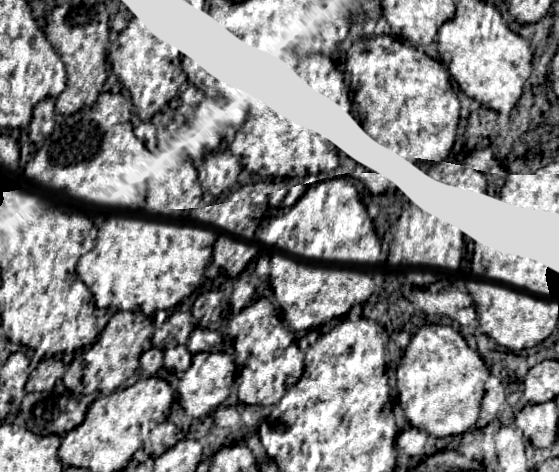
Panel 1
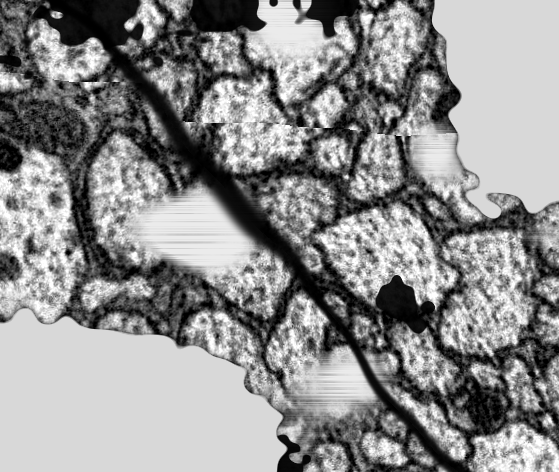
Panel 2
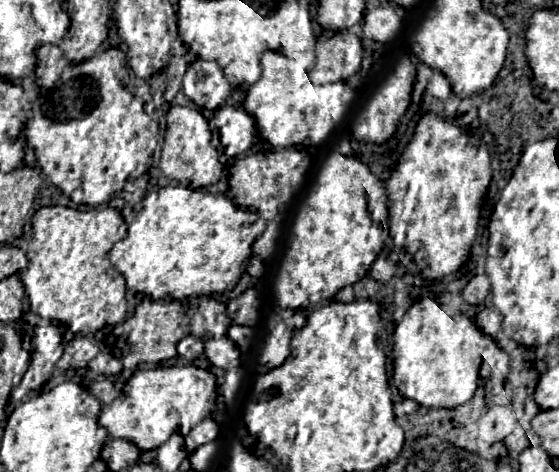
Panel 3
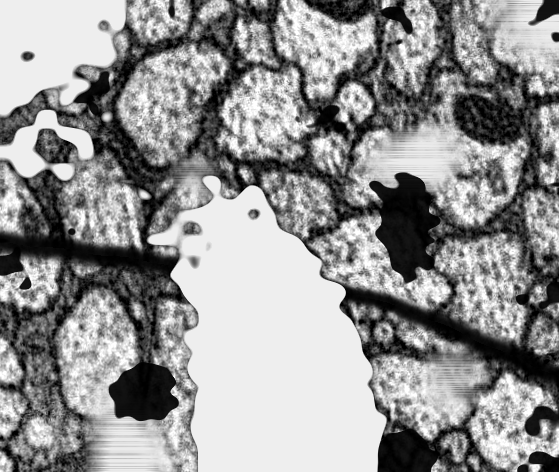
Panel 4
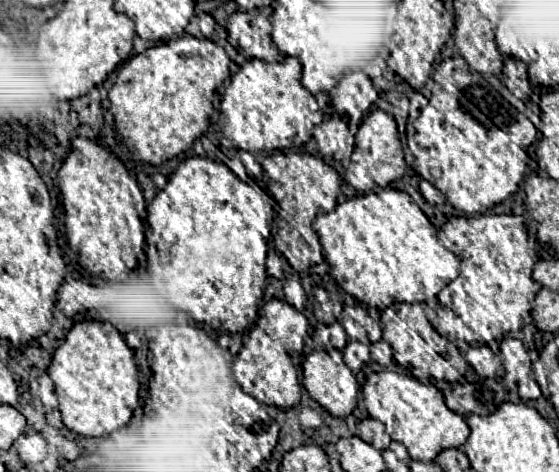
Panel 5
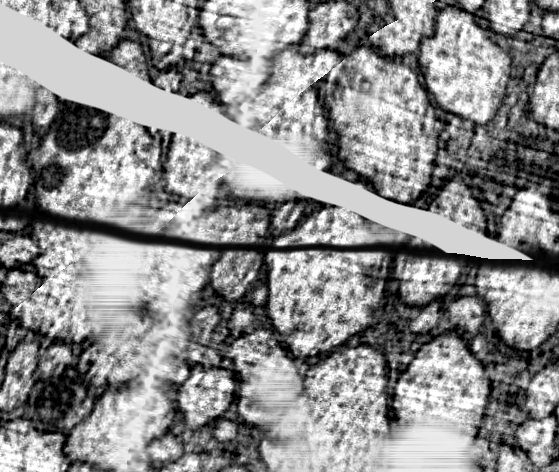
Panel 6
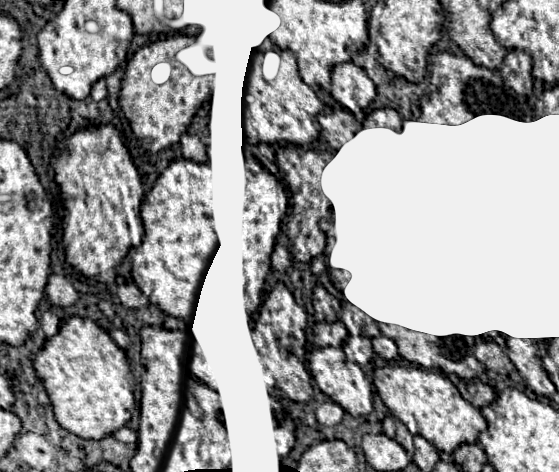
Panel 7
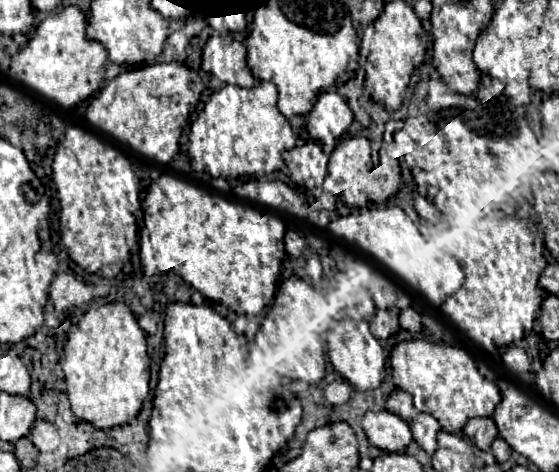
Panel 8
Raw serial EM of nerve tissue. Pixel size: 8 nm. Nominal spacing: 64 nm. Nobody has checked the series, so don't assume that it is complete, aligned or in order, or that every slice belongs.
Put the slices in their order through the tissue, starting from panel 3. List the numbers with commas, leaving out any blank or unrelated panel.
3, 7, 4, 8, 5, 1, 2, 6

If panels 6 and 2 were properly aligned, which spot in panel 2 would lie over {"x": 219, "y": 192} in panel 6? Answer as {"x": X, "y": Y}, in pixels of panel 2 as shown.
{"x": 309, "y": 159}

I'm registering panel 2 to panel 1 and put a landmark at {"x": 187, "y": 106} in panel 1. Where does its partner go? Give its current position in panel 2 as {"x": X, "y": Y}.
{"x": 352, "y": 89}

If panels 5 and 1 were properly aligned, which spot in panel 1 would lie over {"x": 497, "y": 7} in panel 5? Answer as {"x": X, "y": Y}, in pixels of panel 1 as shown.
{"x": 63, "y": 43}

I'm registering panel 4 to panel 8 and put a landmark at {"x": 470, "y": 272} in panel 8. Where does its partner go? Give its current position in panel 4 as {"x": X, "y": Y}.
{"x": 460, "y": 288}

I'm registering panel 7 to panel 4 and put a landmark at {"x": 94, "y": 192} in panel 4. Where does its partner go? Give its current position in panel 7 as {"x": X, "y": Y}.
{"x": 93, "y": 176}

